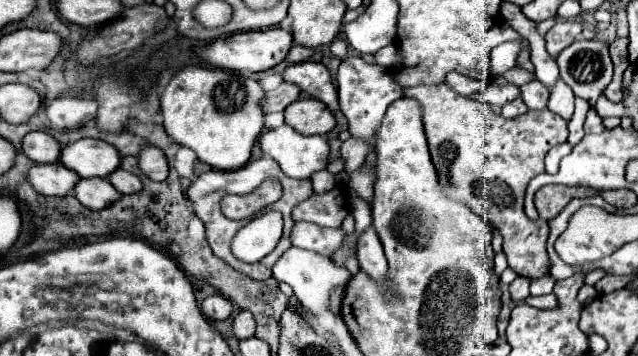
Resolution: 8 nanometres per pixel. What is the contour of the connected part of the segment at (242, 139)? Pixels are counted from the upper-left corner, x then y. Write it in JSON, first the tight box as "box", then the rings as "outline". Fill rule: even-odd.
{"box":[160,66,264,170],"outline":[[[184,66],[174,74],[170,84],[164,88],[160,102],[162,102],[162,116],[166,132],[182,146],[188,146],[196,152],[198,160],[210,164],[218,170],[236,170],[250,160],[252,146],[256,138],[264,130],[264,112],[260,110],[260,100],[264,96],[262,86],[252,80],[244,78],[238,72],[228,74],[220,68],[206,68],[206,66]]]}

